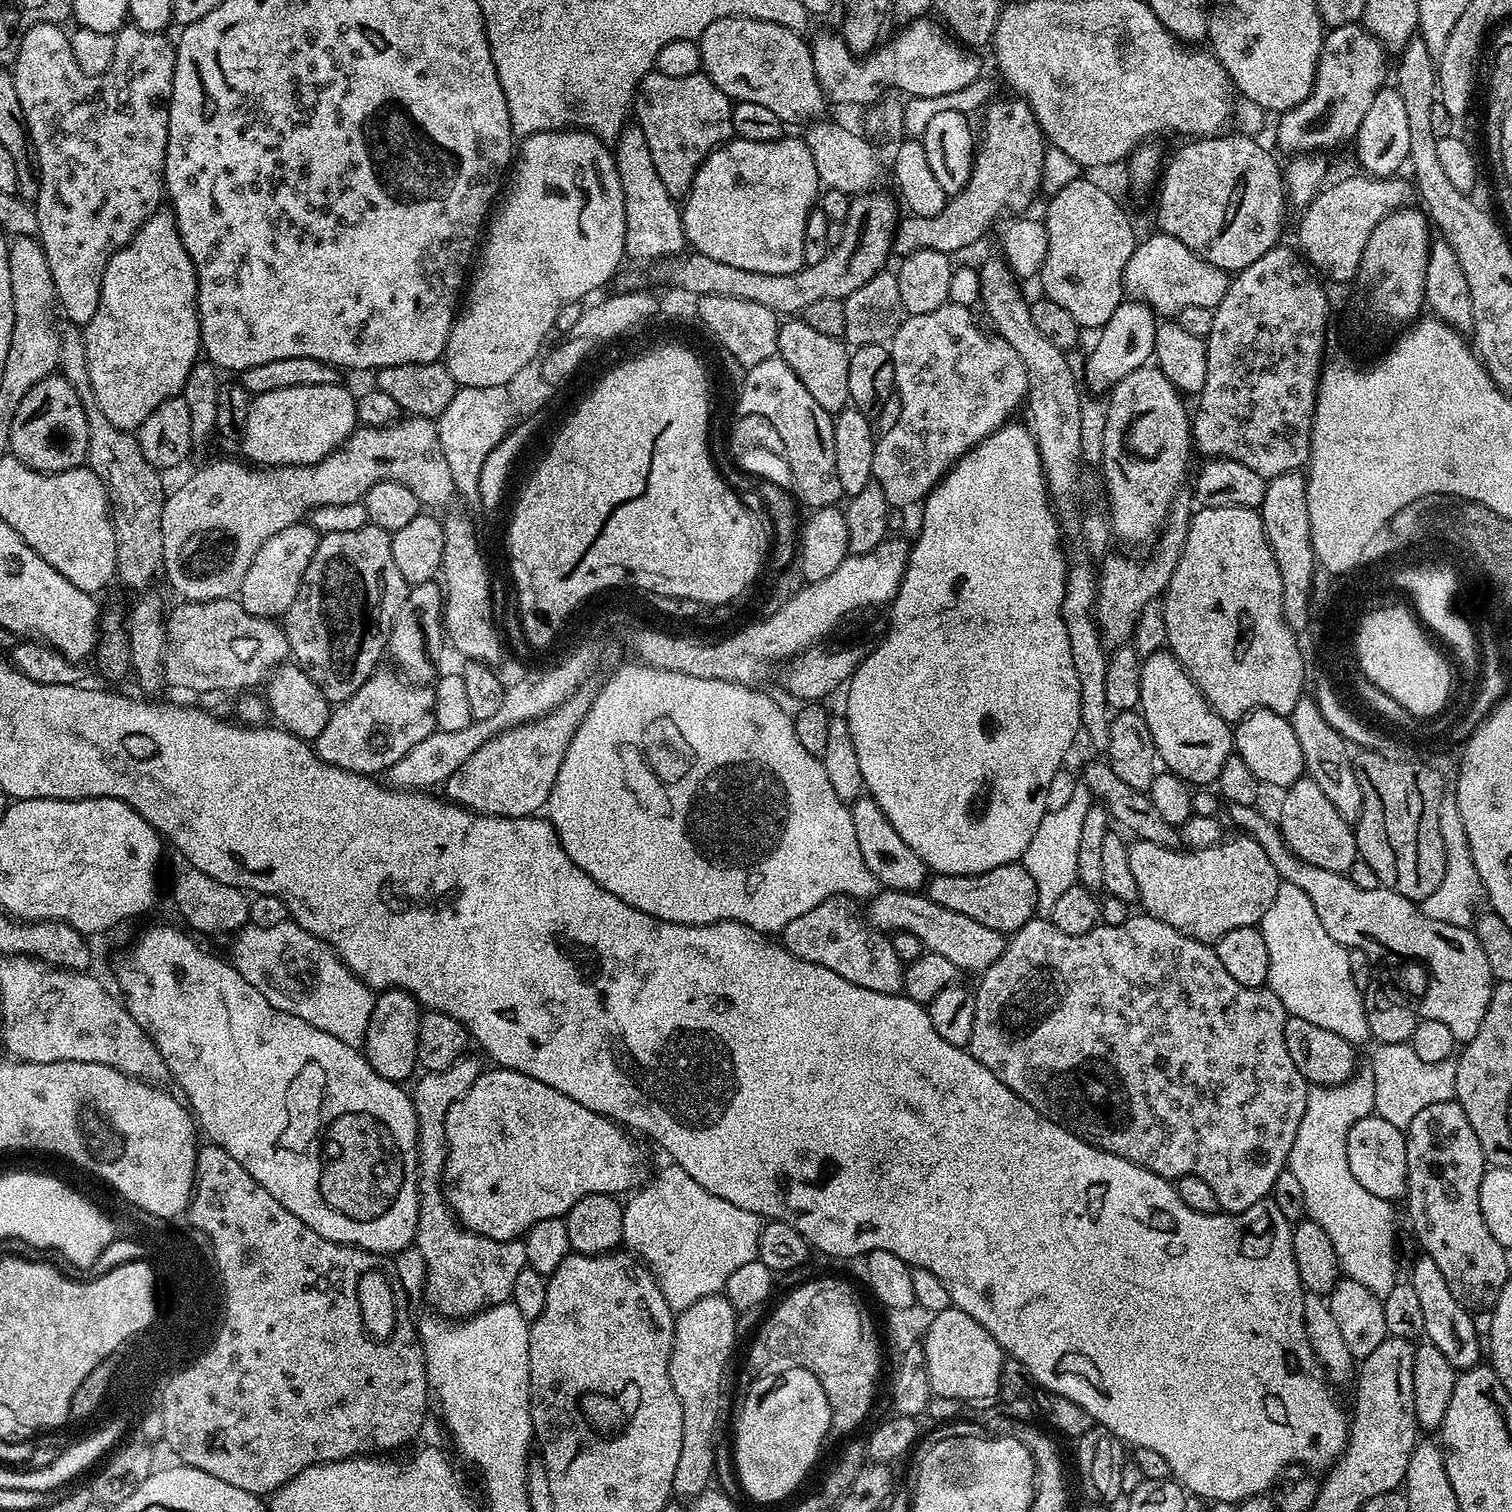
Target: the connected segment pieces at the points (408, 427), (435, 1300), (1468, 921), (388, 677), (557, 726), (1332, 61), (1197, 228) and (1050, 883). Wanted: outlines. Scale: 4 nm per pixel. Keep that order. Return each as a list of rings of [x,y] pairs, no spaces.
[[[409,415],[401,418],[394,424],[388,424],[384,428],[365,428],[357,427],[356,431],[348,437],[348,440],[336,451],[331,452],[324,460],[319,460],[316,464],[282,464],[279,466],[253,466],[251,463],[240,460],[216,460],[213,464],[208,464],[205,468],[200,468],[181,488],[171,489],[170,495],[164,501],[164,513],[162,514],[162,546],[164,547],[164,566],[163,571],[168,572],[168,580],[172,583],[172,588],[176,592],[181,592],[185,601],[189,600],[226,600],[235,597],[242,586],[242,578],[246,578],[246,570],[250,570],[250,562],[254,562],[254,554],[262,550],[262,546],[278,530],[286,530],[286,526],[301,523],[311,513],[313,508],[322,506],[340,506],[342,502],[363,501],[364,496],[374,486],[383,480],[393,480],[410,490],[420,499],[421,505],[428,504],[448,504],[452,496],[457,495],[454,478],[451,477],[449,463],[443,456],[442,442],[439,441],[439,430],[437,421],[427,416]]]
[[[471,1054],[457,1060],[454,1066],[450,1066],[441,1072],[424,1072],[421,1080],[417,1082],[416,1089],[411,1089],[412,1105],[418,1118],[418,1160],[420,1173],[420,1213],[418,1214],[418,1226],[414,1247],[420,1251],[424,1259],[424,1265],[428,1267],[426,1281],[426,1297],[433,1304],[435,1311],[444,1318],[467,1318],[475,1316],[477,1312],[485,1308],[493,1308],[496,1304],[507,1304],[511,1301],[514,1281],[522,1269],[528,1267],[526,1258],[526,1246],[523,1239],[495,1240],[480,1236],[476,1232],[469,1232],[453,1211],[449,1197],[440,1189],[440,1171],[445,1171],[448,1162],[448,1139],[446,1138],[446,1114],[448,1107],[455,1100],[462,1098],[470,1086],[480,1077],[482,1065]]]
[[[1445,795],[1444,801],[1440,803],[1438,826],[1442,830],[1442,842],[1446,850],[1446,874],[1442,874],[1442,883],[1438,885],[1438,890],[1434,890],[1430,898],[1419,901],[1418,907],[1422,914],[1426,914],[1426,918],[1450,922],[1450,926],[1472,928],[1478,915],[1476,903],[1482,900],[1482,885],[1470,852],[1470,842],[1466,838],[1466,826],[1462,826],[1462,814],[1458,814],[1455,795]]]
[[[377,667],[349,700],[333,707],[326,730],[322,730],[314,742],[317,754],[327,764],[351,772],[384,774],[394,766],[394,762],[410,754],[422,738],[437,731],[435,691],[431,687],[409,682],[395,667],[384,667]]]
[[[577,690],[569,696],[566,702],[562,702],[553,712],[547,712],[546,715],[541,716],[539,720],[531,720],[529,724],[513,724],[512,727],[506,729],[505,732],[498,733],[493,740],[486,741],[461,768],[454,770],[454,774],[450,774],[450,778],[444,781],[442,785],[443,795],[451,800],[452,803],[463,804],[465,808],[471,808],[473,812],[478,812],[482,816],[530,816],[539,813],[541,809],[547,805],[548,796],[552,793],[552,787],[558,778],[558,770],[562,766],[562,758],[566,758],[566,750],[570,746],[570,742],[574,738],[578,726],[586,718],[589,703],[589,693],[586,694],[584,690]]]
[[[1363,23],[1331,29],[1324,38],[1310,94],[1290,111],[1279,113],[1277,142],[1292,152],[1288,154],[1324,154],[1327,148],[1355,141],[1362,118],[1366,118],[1366,110],[1374,102],[1374,94],[1385,87],[1384,75],[1390,72],[1387,58],[1384,45],[1371,36]]]
[[[1221,134],[1218,136],[1205,136],[1203,138],[1192,138],[1184,144],[1176,153],[1167,157],[1166,163],[1161,171],[1158,181],[1158,191],[1156,196],[1156,224],[1161,233],[1166,236],[1176,236],[1183,244],[1190,246],[1194,254],[1198,254],[1206,262],[1218,266],[1229,274],[1240,272],[1246,266],[1258,262],[1262,254],[1266,254],[1271,248],[1277,247],[1281,243],[1280,231],[1284,228],[1284,208],[1286,209],[1286,189],[1284,186],[1284,174],[1281,165],[1276,165],[1276,160],[1263,148],[1262,145],[1248,134],[1239,134],[1240,136],[1228,136]]]
[[[1082,782],[1077,783],[1070,802],[1059,810],[1045,812],[1042,822],[1038,822],[1038,830],[1034,830],[1034,838],[1030,838],[1030,846],[1026,846],[1022,857],[1024,869],[1034,878],[1038,890],[1037,909],[1041,913],[1051,914],[1054,904],[1066,890],[1077,883],[1078,874],[1078,841],[1082,838],[1082,821],[1086,818],[1086,810],[1090,810],[1094,797]]]

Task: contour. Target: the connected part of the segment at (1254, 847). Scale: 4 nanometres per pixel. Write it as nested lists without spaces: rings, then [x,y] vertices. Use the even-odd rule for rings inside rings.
[[[1236,835],[1240,836],[1195,850],[1163,848],[1154,842],[1133,839],[1128,853],[1134,882],[1138,882],[1139,907],[1203,944],[1220,940],[1230,930],[1257,927],[1266,910],[1270,910],[1282,881],[1270,858],[1266,858],[1266,850],[1253,836]]]

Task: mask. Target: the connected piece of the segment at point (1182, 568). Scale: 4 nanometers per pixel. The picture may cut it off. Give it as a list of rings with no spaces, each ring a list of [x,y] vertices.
[[[1200,508],[1193,511],[1192,521],[1186,534],[1186,546],[1182,550],[1182,558],[1178,558],[1178,566],[1168,583],[1168,590],[1162,597],[1162,611],[1165,618],[1167,647],[1178,658],[1178,662],[1192,675],[1192,681],[1200,687],[1201,694],[1208,699],[1212,709],[1229,722],[1239,722],[1255,708],[1269,708],[1279,716],[1288,716],[1295,708],[1295,704],[1305,695],[1304,669],[1306,663],[1299,650],[1296,635],[1286,622],[1282,610],[1282,574],[1278,574],[1278,562],[1274,562],[1274,554],[1268,545],[1268,539],[1262,526],[1259,511],[1254,508]]]

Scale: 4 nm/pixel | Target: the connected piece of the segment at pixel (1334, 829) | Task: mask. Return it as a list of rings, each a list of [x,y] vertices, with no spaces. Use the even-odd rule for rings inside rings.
[[[1301,778],[1298,782],[1294,782],[1283,793],[1283,796],[1284,801],[1280,804],[1278,823],[1280,825],[1280,833],[1284,835],[1284,840],[1290,846],[1290,850],[1294,850],[1294,854],[1298,858],[1302,858],[1314,866],[1322,866],[1322,870],[1334,870],[1335,872],[1348,874],[1358,859],[1356,833],[1349,820],[1335,809],[1333,802],[1326,798],[1321,787],[1312,779]]]

